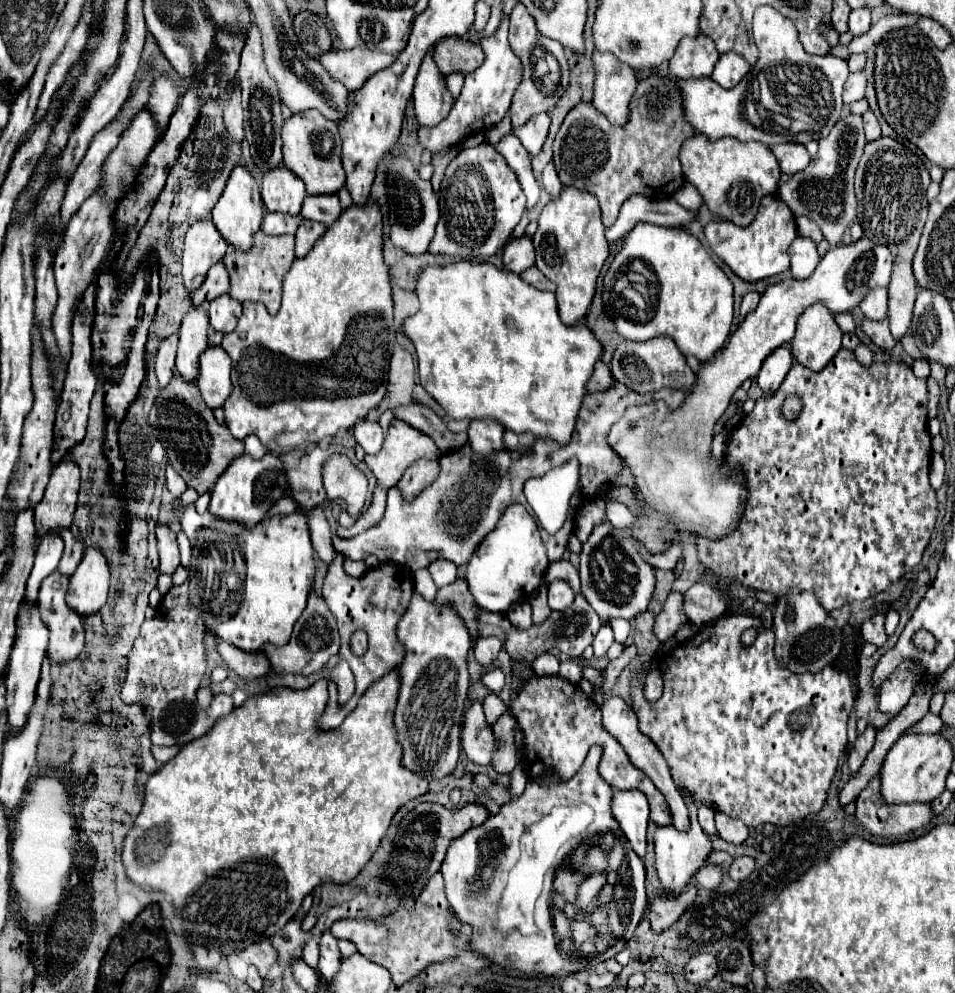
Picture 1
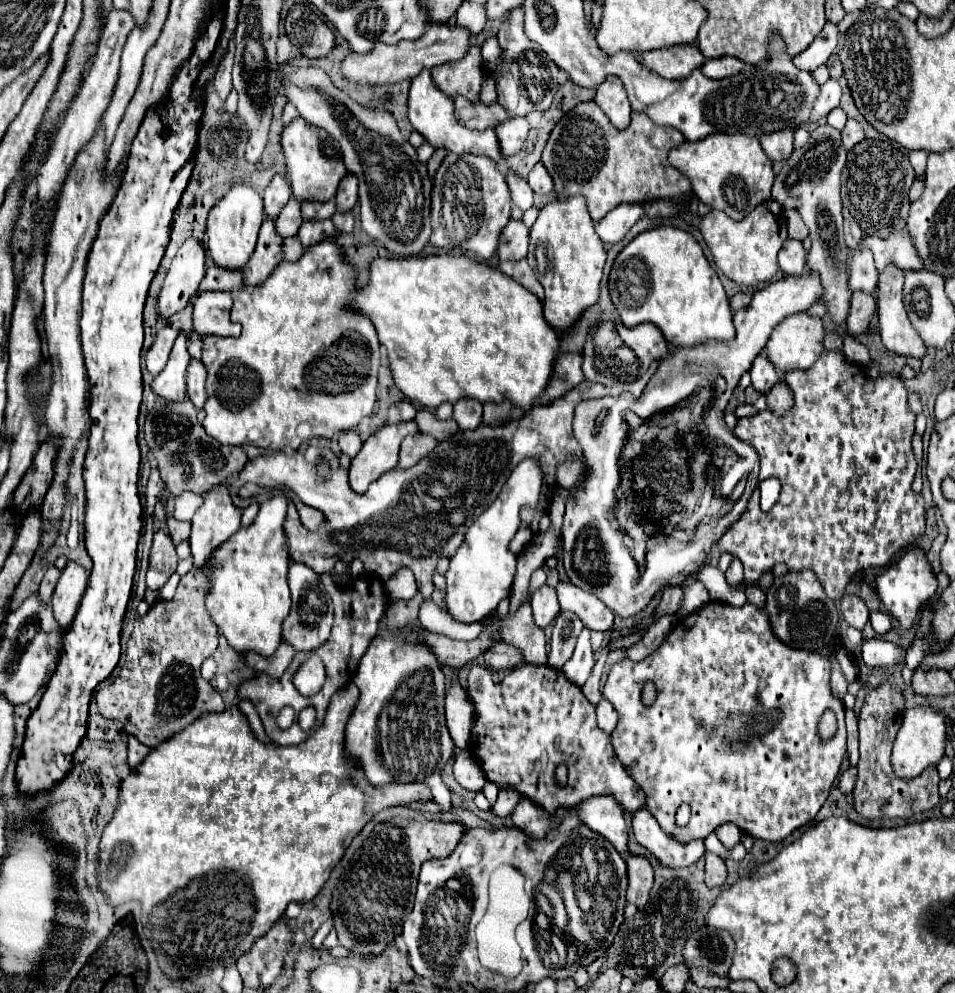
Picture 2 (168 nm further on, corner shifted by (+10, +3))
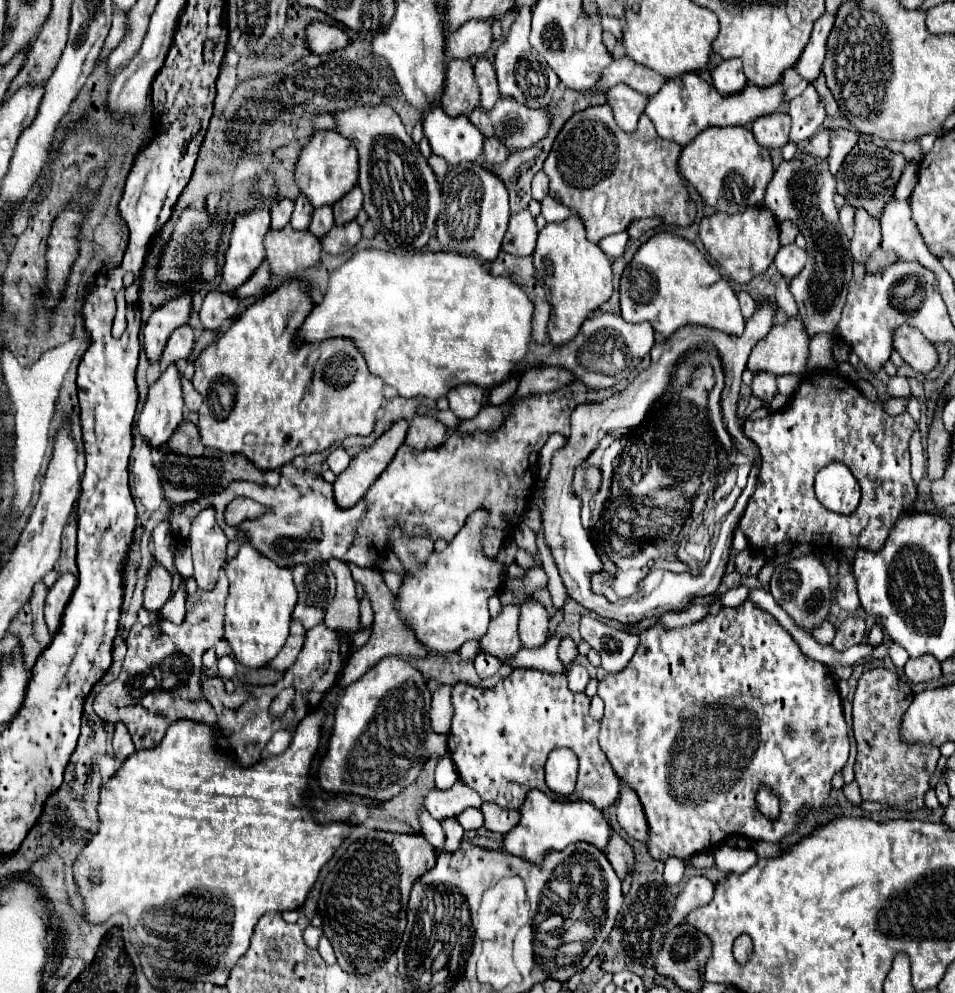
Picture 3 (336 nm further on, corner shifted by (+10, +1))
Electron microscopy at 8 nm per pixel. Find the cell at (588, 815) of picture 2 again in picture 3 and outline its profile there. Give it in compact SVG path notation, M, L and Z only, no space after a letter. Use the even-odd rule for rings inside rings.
M531 790L523 802L523 806L519 808L519 822L513 830L509 830L503 838L503 848L509 854L521 856L529 862L541 864L543 854L547 850L563 850L567 844L571 842L589 842L593 846L597 846L599 850L605 850L611 838L611 824L605 818L603 810L593 808L593 804L589 802L557 802L551 800L549 796L545 796L541 790Z

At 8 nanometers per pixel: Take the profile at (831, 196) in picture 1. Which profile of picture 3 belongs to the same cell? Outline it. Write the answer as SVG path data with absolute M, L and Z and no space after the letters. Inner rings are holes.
M797 156L793 162L781 162L765 192L765 206L773 212L777 222L793 220L799 226L801 234L807 238L807 264L801 274L791 280L789 290L797 300L799 316L803 318L809 336L815 336L819 332L835 332L853 274L849 238L839 224L833 196L835 176L829 172L827 158L817 156Z

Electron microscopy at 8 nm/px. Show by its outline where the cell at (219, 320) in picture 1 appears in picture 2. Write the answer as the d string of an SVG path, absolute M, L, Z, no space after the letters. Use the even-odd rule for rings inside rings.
M201 292L193 302L193 328L197 334L207 336L237 337L241 333L241 325L229 320L231 310L231 294L225 292Z

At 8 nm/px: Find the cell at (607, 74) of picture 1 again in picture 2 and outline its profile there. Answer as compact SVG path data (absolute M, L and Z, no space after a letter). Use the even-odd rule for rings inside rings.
M609 78L609 82L601 84L597 88L595 102L601 106L601 110L605 110L607 118L613 122L615 128L623 130L629 126L631 106L629 106L627 90L625 90L625 86L621 86L619 78Z

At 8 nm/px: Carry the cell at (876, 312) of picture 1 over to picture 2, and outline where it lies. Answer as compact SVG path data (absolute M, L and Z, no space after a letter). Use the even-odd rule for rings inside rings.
M857 248L853 258L851 258L851 278L849 278L849 288L851 292L863 290L873 294L877 286L877 268L875 260L869 248Z

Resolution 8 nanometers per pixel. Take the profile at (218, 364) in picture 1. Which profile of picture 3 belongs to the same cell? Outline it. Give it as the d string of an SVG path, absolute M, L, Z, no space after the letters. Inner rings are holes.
M185 376L181 378L181 384L183 384L183 398L185 398L185 406L191 410L191 412L197 412L199 406L201 406L201 394L193 388L191 380L187 380Z

